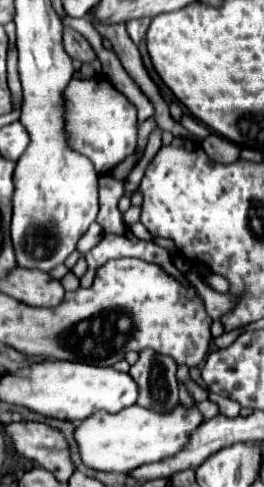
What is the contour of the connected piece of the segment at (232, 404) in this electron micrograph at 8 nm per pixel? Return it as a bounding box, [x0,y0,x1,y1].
[208,393,240,417]

